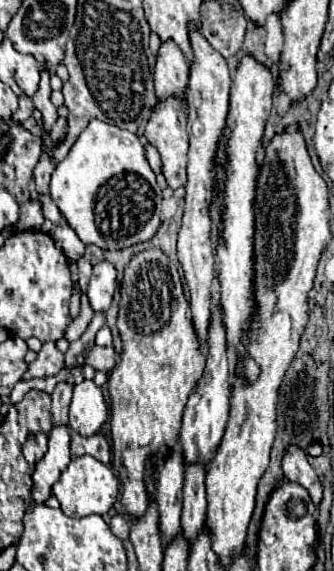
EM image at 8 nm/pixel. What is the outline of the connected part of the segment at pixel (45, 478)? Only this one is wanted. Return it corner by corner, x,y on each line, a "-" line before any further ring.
55,426
49,434
49,450
43,456
43,460
39,460
35,464
35,470
31,476
33,484
35,484
35,488
31,492
33,506
43,504
51,496
53,484
59,480
59,474
69,466
69,462
71,462
69,428

